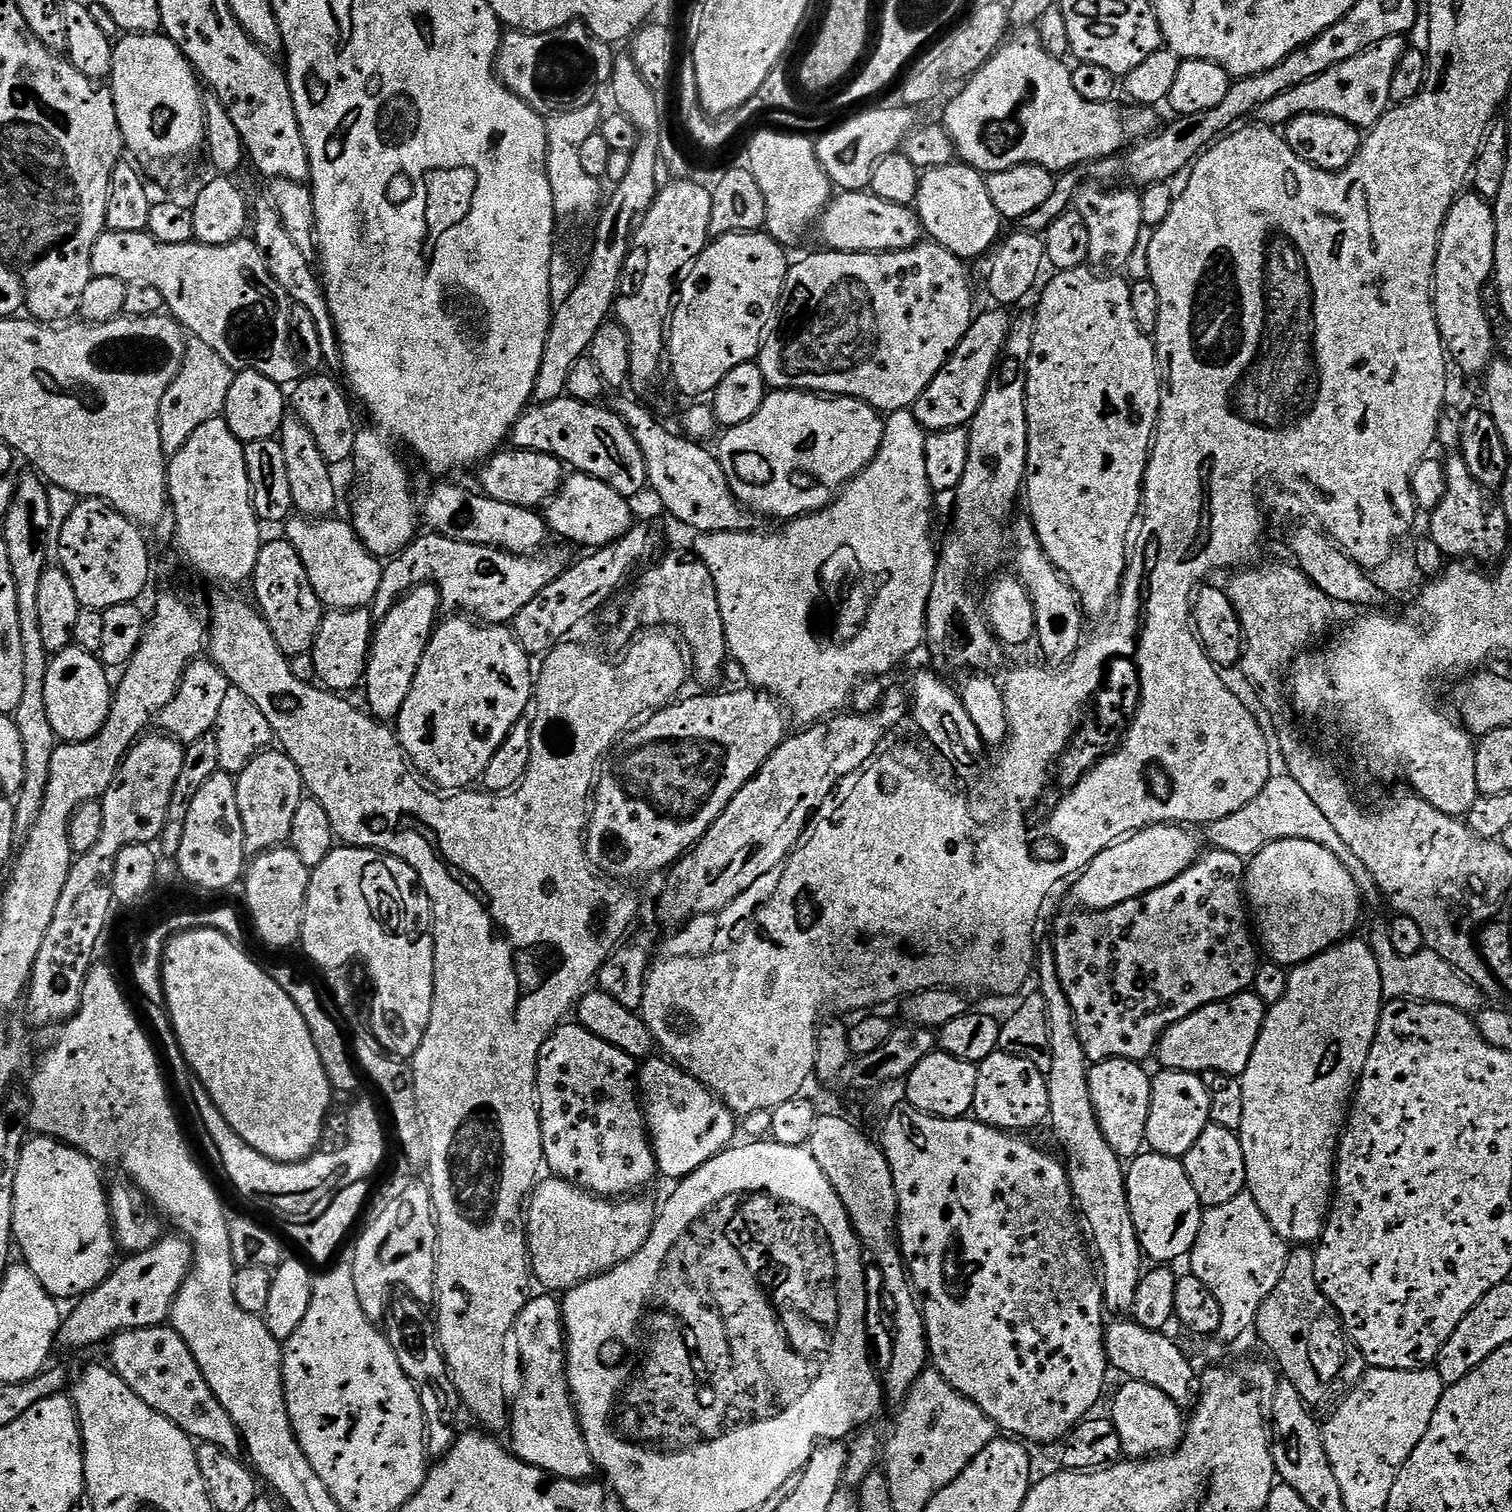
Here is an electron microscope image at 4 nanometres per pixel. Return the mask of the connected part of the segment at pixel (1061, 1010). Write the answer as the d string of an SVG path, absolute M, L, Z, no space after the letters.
M1051 942L1039 945L1038 976L1039 972L1038 992L1046 998L1050 1050L1054 1050L1054 1062L1046 1073L1050 1090L1048 1120L1068 1154L1066 1167L1068 1180L1072 1184L1072 1197L1076 1200L1079 1215L1090 1233L1098 1257L1098 1275L1104 1288L1105 1305L1109 1309L1128 1310L1132 1307L1134 1294L1138 1294L1138 1282L1146 1271L1146 1257L1140 1249L1138 1230L1134 1230L1134 1218L1130 1218L1126 1164L1110 1146L1110 1142L1106 1142L1106 1134L1102 1134L1102 1126L1096 1117L1088 1081L1090 1061L1086 1058L1086 1050L1082 1050L1076 1029L1076 1015L1058 978L1058 962Z

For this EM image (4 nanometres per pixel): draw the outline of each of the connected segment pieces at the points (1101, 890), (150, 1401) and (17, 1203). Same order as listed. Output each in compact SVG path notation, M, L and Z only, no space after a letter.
M1155 824L1111 844L1075 877L1072 896L1080 903L1077 905L1084 910L1104 912L1122 902L1130 902L1135 896L1158 890L1166 882L1174 882L1174 878L1181 876L1202 855L1200 840L1192 832L1195 831L1179 824Z
M171 1326L120 1332L112 1337L110 1347L112 1371L120 1375L122 1382L126 1382L126 1386L146 1402L146 1406L170 1418L170 1422L177 1424L193 1441L213 1444L232 1456L241 1455L240 1431L234 1426L230 1414L222 1410L222 1402L214 1398L214 1390L206 1386L206 1378L202 1378L202 1370L198 1370L198 1362L194 1362L190 1346L182 1342Z
M37 1135L29 1139L22 1150L22 1158L18 1161L18 1178L14 1182L12 1238L19 1255L20 1252L24 1255L21 1256L23 1263L27 1264L34 1278L38 1278L44 1289L61 1301L71 1301L93 1292L112 1273L118 1260L112 1211L108 1209L106 1184L100 1181L99 1171L101 1169L95 1160L50 1136Z

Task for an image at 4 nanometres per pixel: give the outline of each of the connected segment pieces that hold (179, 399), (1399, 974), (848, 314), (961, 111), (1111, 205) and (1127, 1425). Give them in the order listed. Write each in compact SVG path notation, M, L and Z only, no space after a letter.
M193 339L184 349L184 365L180 368L178 378L166 390L160 403L160 433L162 434L162 450L171 458L186 446L190 434L202 426L202 422L217 419L223 413L226 402L226 390L230 390L230 382L234 369L228 365L210 346L201 340Z
M1422 951L1413 956L1389 955L1386 966L1381 967L1382 990L1385 1001L1418 1000L1426 1004L1454 1006L1458 1010L1475 1014L1485 1007L1486 997L1478 985L1470 982L1450 962L1438 958L1438 954Z
M921 242L915 247L901 252L819 251L813 256L806 257L805 260L798 261L797 264L795 261L789 267L788 277L784 283L780 329L776 333L773 331L765 339L758 357L765 385L772 390L814 392L829 398L853 396L855 400L865 400L870 407L881 414L897 412L903 408L911 409L912 405L918 402L922 390L926 390L926 386L930 386L930 382L934 382L934 374L938 374L938 370L942 370L942 366L946 366L946 362L954 354L958 342L962 342L966 330L972 325L974 311L972 312L972 276L968 273L969 265L959 256L950 254L950 250L946 250L941 244L935 242Z
M1020 30L1015 34L1016 37L1013 35L1001 44L999 50L966 81L955 93L957 96L944 108L944 129L956 143L957 155L963 163L981 174L1010 170L1019 164L1037 164L1048 172L1059 174L1123 153L1133 142L1139 142L1157 131L1156 112L1151 107L1119 108L1116 102L1086 102L1086 98L1074 90L1072 68L1064 60L1055 60L1046 54L1040 44L1039 31Z
M1084 186L1074 201L1074 208L1086 218L1086 227L1090 230L1088 264L1096 270L1127 269L1130 254L1134 254L1134 246L1138 246L1138 234L1145 228L1140 192L1124 186L1112 186L1107 190L1100 186Z
M1131 1380L1125 1382L1116 1396L1111 1397L1112 1425L1118 1430L1118 1438L1124 1447L1123 1455L1128 1458L1151 1458L1172 1451L1184 1439L1186 1416L1176 1404L1160 1389L1146 1382Z

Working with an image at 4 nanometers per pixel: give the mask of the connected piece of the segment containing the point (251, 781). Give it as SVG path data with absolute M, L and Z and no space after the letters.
M265 750L257 754L235 777L238 814L242 814L245 857L261 856L271 848L288 844L294 826L294 813L306 798L300 768L282 750Z

